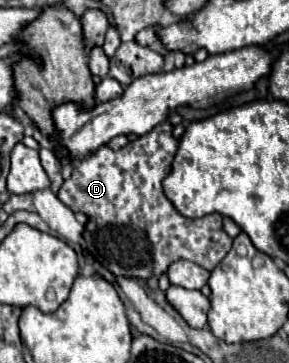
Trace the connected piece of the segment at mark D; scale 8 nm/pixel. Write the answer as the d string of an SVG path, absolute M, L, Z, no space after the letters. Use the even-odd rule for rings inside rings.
M161 123L151 133L127 143L119 151L113 151L109 145L101 145L97 151L77 159L73 165L63 161L65 183L59 189L59 199L71 211L83 211L85 215L89 215L89 223L85 225L83 233L85 245L95 255L95 259L111 273L137 279L149 279L151 275L159 277L177 259L189 259L201 265L203 269L213 271L219 265L219 261L229 253L233 239L223 231L223 217L219 213L211 213L199 219L187 219L167 199L161 183L163 177L167 177L171 171L171 163L177 149L179 139L173 137L173 125Z

